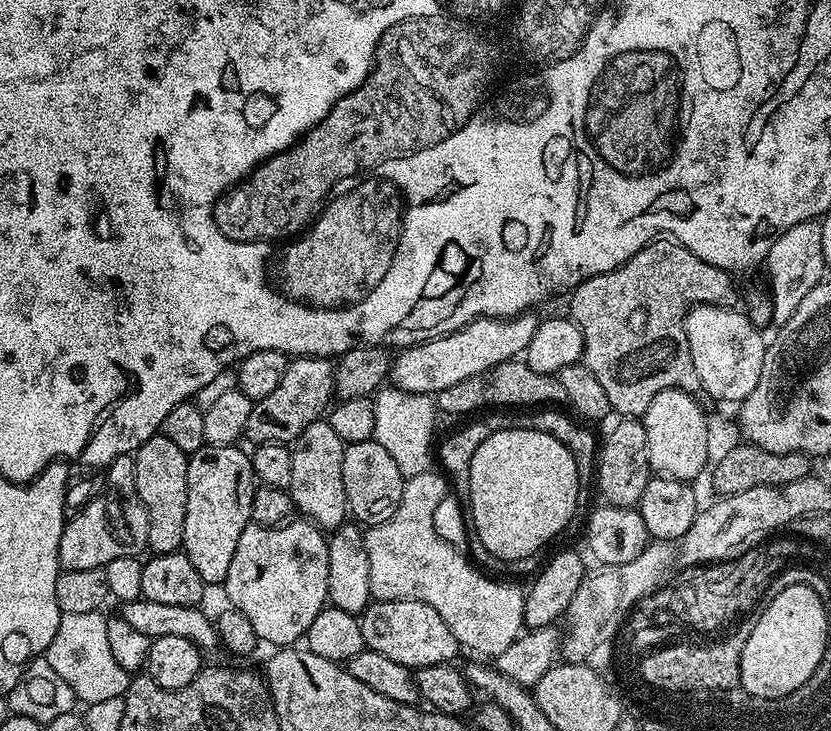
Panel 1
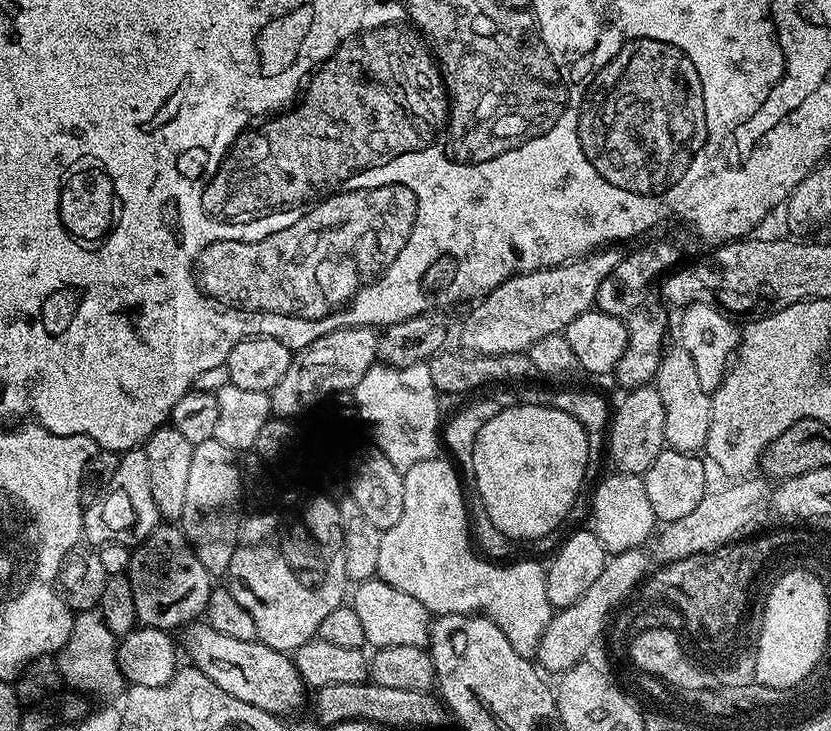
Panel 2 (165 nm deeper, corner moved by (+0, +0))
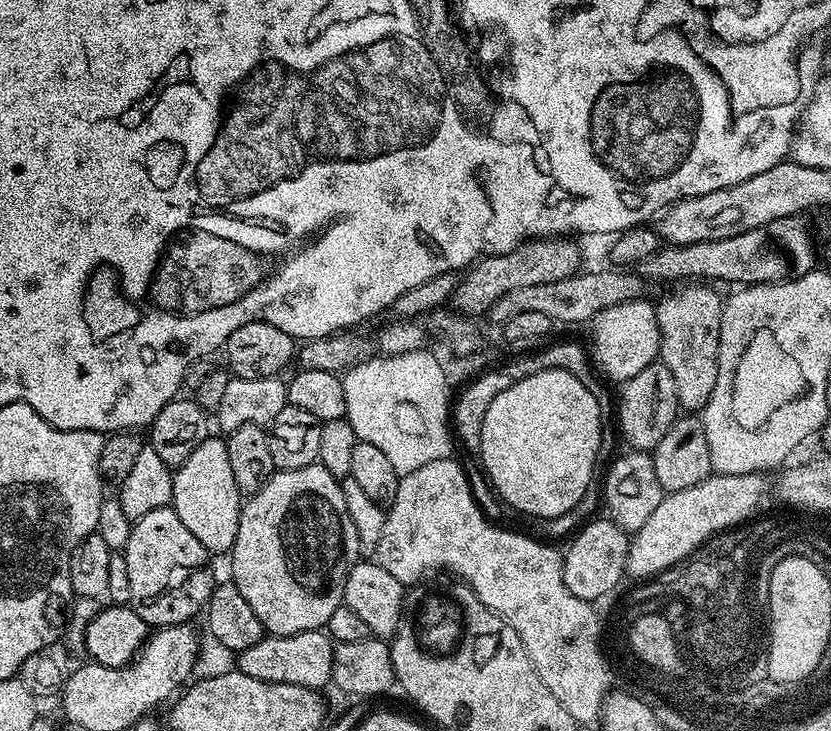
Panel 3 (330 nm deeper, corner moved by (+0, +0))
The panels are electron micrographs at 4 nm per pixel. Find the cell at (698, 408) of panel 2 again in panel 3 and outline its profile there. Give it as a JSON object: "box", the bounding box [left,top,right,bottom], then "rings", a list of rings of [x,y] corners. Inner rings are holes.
{"box":[656,282,722,414],"rings":[[[692,282],[680,286],[677,292],[664,296],[656,304],[656,317],[660,331],[659,363],[670,370],[674,386],[678,389],[678,402],[688,414],[699,413],[714,394],[714,382],[718,382],[718,350],[722,330],[722,296],[707,283]]]}

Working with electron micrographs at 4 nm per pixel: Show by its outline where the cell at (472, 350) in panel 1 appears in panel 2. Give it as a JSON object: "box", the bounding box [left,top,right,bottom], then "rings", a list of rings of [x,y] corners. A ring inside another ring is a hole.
{"box":[460,246,626,356],"rings":[[[605,246],[558,268],[512,276],[471,305],[472,313],[460,328],[460,340],[465,344],[461,345],[469,353],[482,356],[514,354],[527,352],[531,344],[538,342],[538,338],[546,338],[546,334],[563,333],[578,314],[593,311],[602,282],[606,282],[614,266],[624,260],[626,252],[622,249],[620,246]]]}

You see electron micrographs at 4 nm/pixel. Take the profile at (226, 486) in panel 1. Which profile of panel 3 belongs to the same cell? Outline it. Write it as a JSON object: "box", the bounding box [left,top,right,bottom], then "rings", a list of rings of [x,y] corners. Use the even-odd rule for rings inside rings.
{"box":[170,435,242,554],"rings":[[[209,435],[172,473],[172,503],[170,505],[182,518],[186,530],[206,546],[209,554],[231,553],[234,538],[238,538],[238,518],[242,497],[234,482],[226,443],[219,435]],[[217,436],[217,437],[216,437]],[[220,438],[220,440],[219,440]]]}

